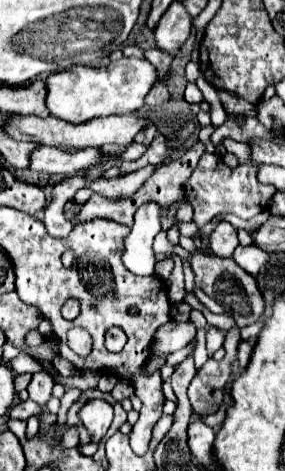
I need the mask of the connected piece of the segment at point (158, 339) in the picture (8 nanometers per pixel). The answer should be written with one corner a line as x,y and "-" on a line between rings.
170,321
170,323
162,325
156,331
154,343
150,347
152,357
146,363
146,373
158,371
166,363
166,357
170,353
186,347
188,345
188,339
192,339
194,335
196,335
196,327
190,321
186,321
186,323
172,323

